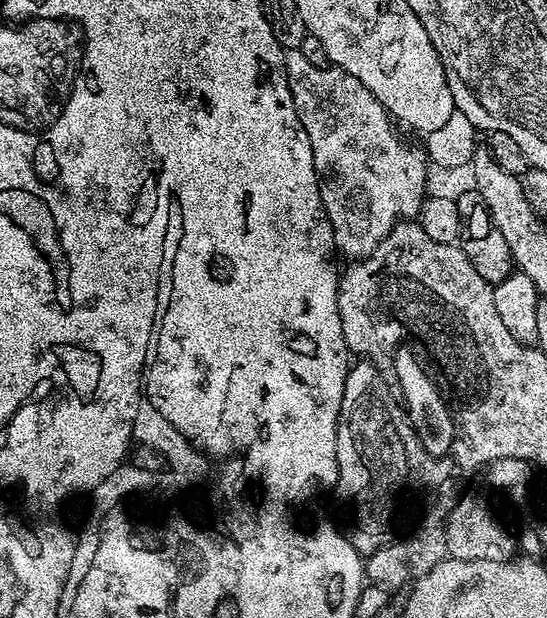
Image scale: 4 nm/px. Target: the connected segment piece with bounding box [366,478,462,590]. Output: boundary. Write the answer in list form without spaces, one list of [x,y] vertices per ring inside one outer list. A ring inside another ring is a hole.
[[[450,478],[442,482],[435,489],[436,497],[432,500],[432,512],[428,512],[420,520],[420,525],[399,542],[393,542],[387,548],[380,548],[373,556],[367,557],[366,576],[373,584],[380,584],[389,590],[404,590],[421,580],[438,562],[442,562],[448,556],[446,550],[446,526],[448,514],[454,510],[454,506],[462,498],[460,488],[455,484],[455,479]]]

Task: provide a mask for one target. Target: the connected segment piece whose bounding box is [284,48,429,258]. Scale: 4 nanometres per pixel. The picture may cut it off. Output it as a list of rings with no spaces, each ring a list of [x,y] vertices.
[[[290,48],[285,51],[284,69],[286,70],[286,78],[290,86],[290,94],[294,98],[294,110],[298,114],[298,118],[302,122],[306,134],[310,138],[310,150],[314,150],[314,170],[320,180],[320,197],[322,198],[324,209],[328,215],[328,221],[332,227],[332,242],[335,251],[339,253],[339,255],[341,252],[344,256],[352,256],[348,258],[363,258],[369,256],[371,252],[388,237],[390,230],[395,224],[408,222],[413,218],[419,217],[420,207],[424,204],[426,199],[424,187],[428,184],[429,165],[426,163],[425,153],[421,151],[421,149],[419,152],[418,149],[411,148],[410,145],[403,144],[403,142],[400,141],[399,134],[392,129],[392,127],[394,127],[392,117],[389,116],[386,109],[380,105],[378,98],[374,98],[374,94],[370,94],[370,90],[366,90],[366,86],[362,86],[362,82],[358,82],[358,78],[354,78],[354,74],[346,74],[342,69],[335,66],[326,68],[310,66],[310,62],[306,62],[306,58],[300,52],[299,48]]]

